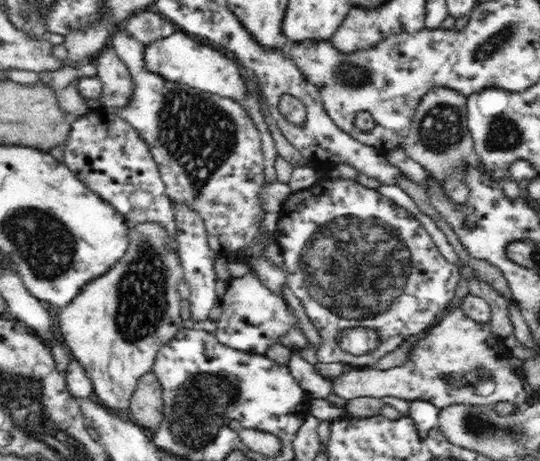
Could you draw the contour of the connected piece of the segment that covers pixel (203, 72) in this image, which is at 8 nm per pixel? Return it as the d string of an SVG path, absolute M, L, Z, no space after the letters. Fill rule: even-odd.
M176 32L164 39L156 40L154 43L143 49L144 70L151 73L152 76L160 77L167 83L187 85L201 91L219 95L221 97L229 97L234 99L250 112L253 123L259 129L259 138L262 143L263 173L266 183L273 183L278 180L274 161L278 156L274 141L269 131L265 118L261 113L260 105L254 94L246 89L245 82L239 72L238 62L225 56L221 52L200 44L195 39L183 32Z

